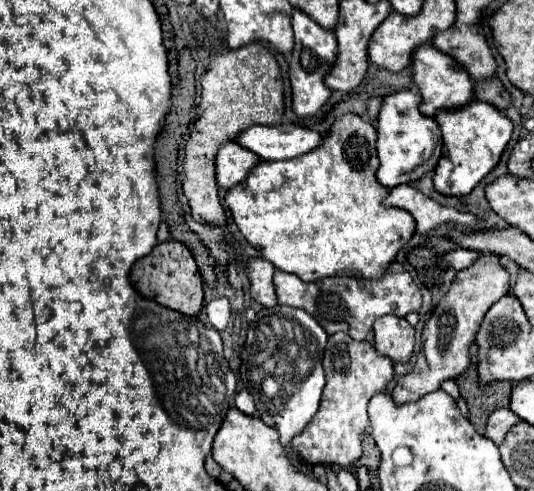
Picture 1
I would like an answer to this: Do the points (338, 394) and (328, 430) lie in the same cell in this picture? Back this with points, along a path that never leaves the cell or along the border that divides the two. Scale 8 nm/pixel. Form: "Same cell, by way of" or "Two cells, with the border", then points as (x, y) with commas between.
Same cell, by way of (341, 412)

